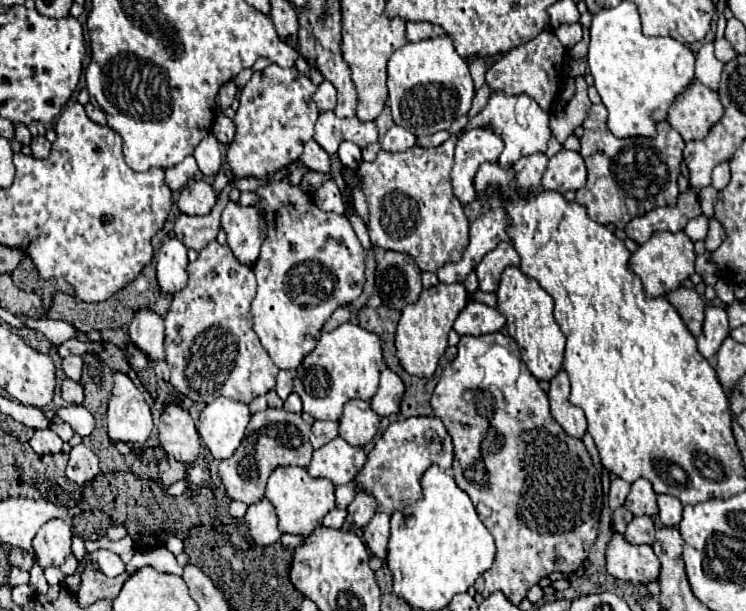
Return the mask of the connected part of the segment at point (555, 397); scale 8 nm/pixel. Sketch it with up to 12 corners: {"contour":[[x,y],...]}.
{"contour":[[560,369],[550,381],[550,413],[568,435],[582,439],[586,417],[570,405],[570,381]]}

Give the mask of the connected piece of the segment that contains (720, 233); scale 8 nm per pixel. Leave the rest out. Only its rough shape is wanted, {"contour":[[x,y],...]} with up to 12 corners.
{"contour":[[716,219],[704,239],[708,251],[716,251],[724,239],[724,229]]}

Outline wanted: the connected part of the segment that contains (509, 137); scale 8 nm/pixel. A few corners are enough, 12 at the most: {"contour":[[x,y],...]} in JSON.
{"contour":[[494,93],[496,135],[504,141],[498,159],[510,167],[524,155],[546,151],[550,115],[528,107],[528,125],[516,121],[518,95]]}

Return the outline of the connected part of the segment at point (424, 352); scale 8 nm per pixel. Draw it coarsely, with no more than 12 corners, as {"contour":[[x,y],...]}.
{"contour":[[462,283],[434,285],[406,305],[396,355],[432,377],[468,303]]}

